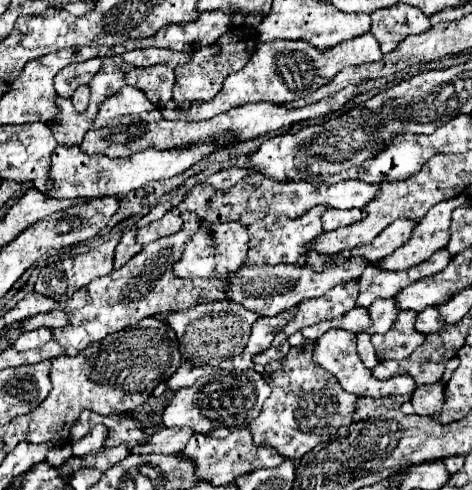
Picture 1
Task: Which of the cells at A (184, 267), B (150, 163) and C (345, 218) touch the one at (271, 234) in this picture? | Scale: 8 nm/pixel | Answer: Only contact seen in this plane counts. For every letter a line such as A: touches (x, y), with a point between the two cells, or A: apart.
A: touches (248, 244)
B: apart
C: touches (321, 219)

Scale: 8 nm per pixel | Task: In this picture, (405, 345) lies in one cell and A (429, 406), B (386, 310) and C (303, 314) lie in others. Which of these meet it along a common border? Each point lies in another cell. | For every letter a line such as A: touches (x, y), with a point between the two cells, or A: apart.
A: apart
B: touches (389, 328)
C: apart

